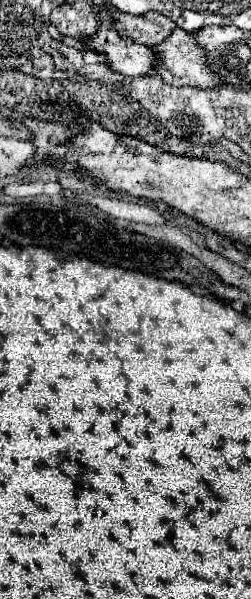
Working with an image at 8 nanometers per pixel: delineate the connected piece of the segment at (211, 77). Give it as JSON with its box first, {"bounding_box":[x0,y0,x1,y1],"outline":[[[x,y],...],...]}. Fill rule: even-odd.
{"bounding_box":[152,29,222,89],"outline":[[[174,29],[170,37],[166,37],[160,45],[152,47],[158,51],[158,75],[166,79],[166,83],[172,85],[192,85],[198,89],[214,89],[222,85],[222,77],[214,71],[210,71],[210,65],[206,61],[206,49],[200,47],[194,39],[194,33]]]}

